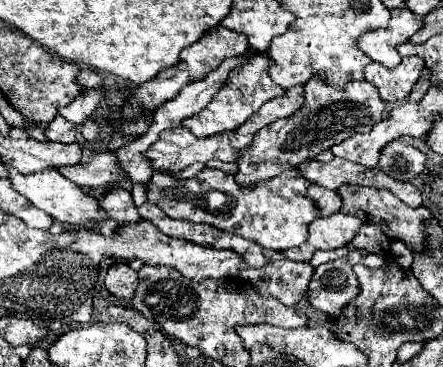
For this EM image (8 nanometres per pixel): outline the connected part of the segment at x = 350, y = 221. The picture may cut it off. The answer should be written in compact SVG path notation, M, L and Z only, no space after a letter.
M332 213L328 217L314 219L308 225L310 237L304 245L290 249L288 259L292 261L310 261L314 251L330 251L348 245L360 229L358 217L346 217L342 213Z

